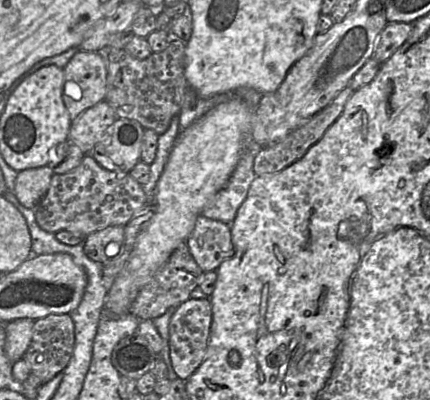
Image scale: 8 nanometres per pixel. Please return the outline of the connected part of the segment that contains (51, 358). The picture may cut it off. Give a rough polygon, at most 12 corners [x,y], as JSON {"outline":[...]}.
{"outline":[[70,314],[34,321],[23,358],[47,383],[68,366],[75,326]]}

